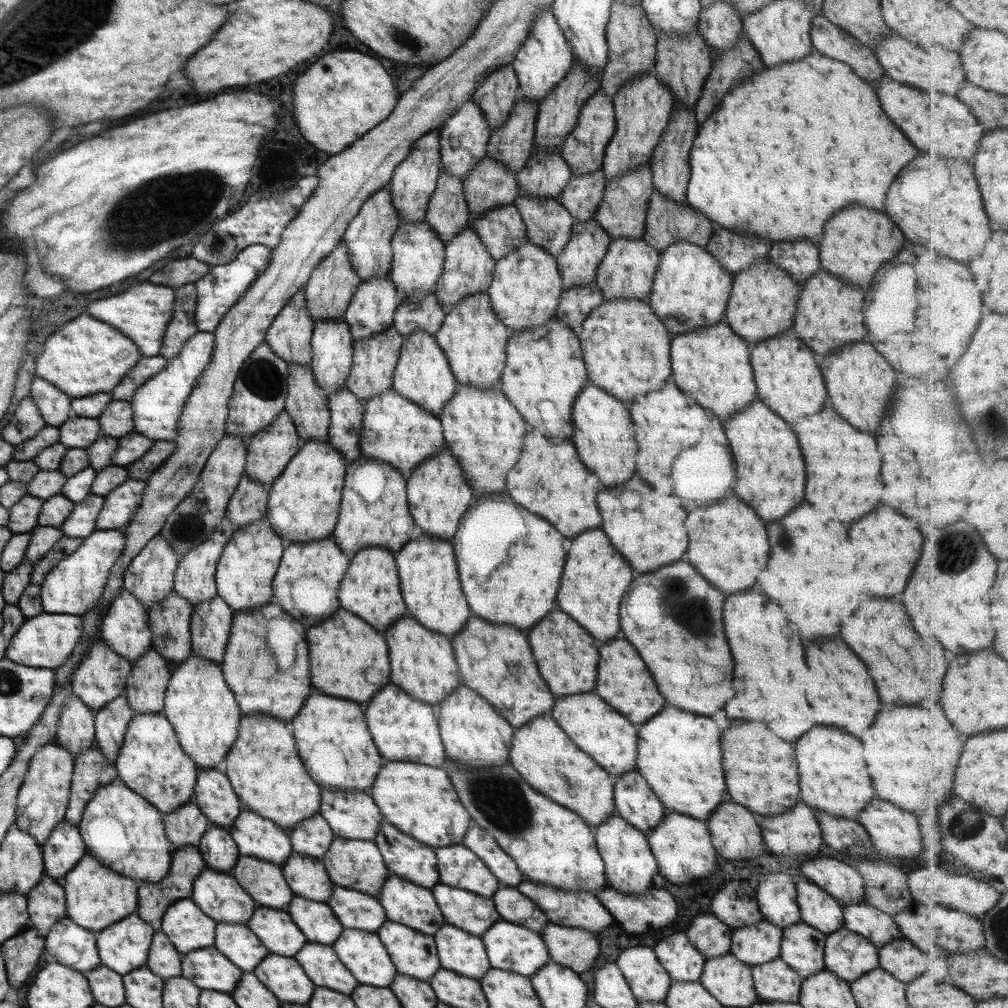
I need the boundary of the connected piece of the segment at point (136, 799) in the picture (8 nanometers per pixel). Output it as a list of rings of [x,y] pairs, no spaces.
[[[115,778],[93,791],[76,828],[86,854],[139,886],[141,881],[159,883],[169,872],[173,845],[165,836],[163,824],[162,813]]]

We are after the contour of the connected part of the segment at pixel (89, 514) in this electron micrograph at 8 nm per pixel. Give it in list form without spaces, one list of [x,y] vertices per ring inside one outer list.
[[[89,494],[81,502],[74,503],[69,517],[59,528],[63,537],[84,539],[95,531],[95,519],[99,515],[99,509],[103,507],[103,502],[104,497]]]

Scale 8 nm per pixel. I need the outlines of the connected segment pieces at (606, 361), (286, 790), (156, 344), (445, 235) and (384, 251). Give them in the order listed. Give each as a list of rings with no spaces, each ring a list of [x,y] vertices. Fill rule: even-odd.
[[[637,299],[604,300],[597,308],[589,311],[585,321],[577,331],[580,351],[586,370],[588,382],[601,387],[605,393],[615,396],[617,400],[631,401],[637,394],[644,395],[649,391],[661,388],[661,382],[671,379],[669,356],[670,334],[665,330],[651,307]],[[633,344],[647,346],[647,356],[653,358],[653,374],[649,376],[651,386],[629,386],[629,374],[625,364],[625,350]],[[659,386],[659,388],[657,388]]]
[[[255,713],[243,716],[237,727],[237,740],[225,756],[225,772],[233,791],[240,802],[253,810],[262,818],[275,822],[279,828],[289,831],[301,821],[319,812],[319,786],[311,782],[303,763],[297,756],[293,736],[285,728],[283,722],[275,720],[271,715]],[[255,722],[267,724],[269,732],[261,738],[253,738],[249,728]]]
[[[139,284],[119,296],[111,296],[111,298],[93,302],[91,306],[87,306],[85,314],[117,328],[123,336],[127,336],[137,346],[142,357],[157,356],[165,327],[171,319],[171,309],[173,309],[173,299],[175,299],[173,291],[172,288],[157,284]]]
[[[440,171],[426,207],[424,221],[444,243],[467,228],[469,215],[462,180]]]
[[[387,185],[381,187],[365,200],[360,211],[353,217],[342,235],[341,240],[347,247],[347,257],[351,267],[355,269],[359,282],[376,275],[390,276],[391,268],[391,239],[399,224],[397,211],[393,209],[391,191]]]

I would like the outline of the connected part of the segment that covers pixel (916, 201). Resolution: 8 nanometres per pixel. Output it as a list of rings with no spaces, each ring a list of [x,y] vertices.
[[[937,154],[913,158],[889,186],[885,214],[913,244],[937,246],[941,254],[959,262],[971,262],[979,250],[985,250],[985,242],[991,236],[973,164],[965,158],[943,158]]]

